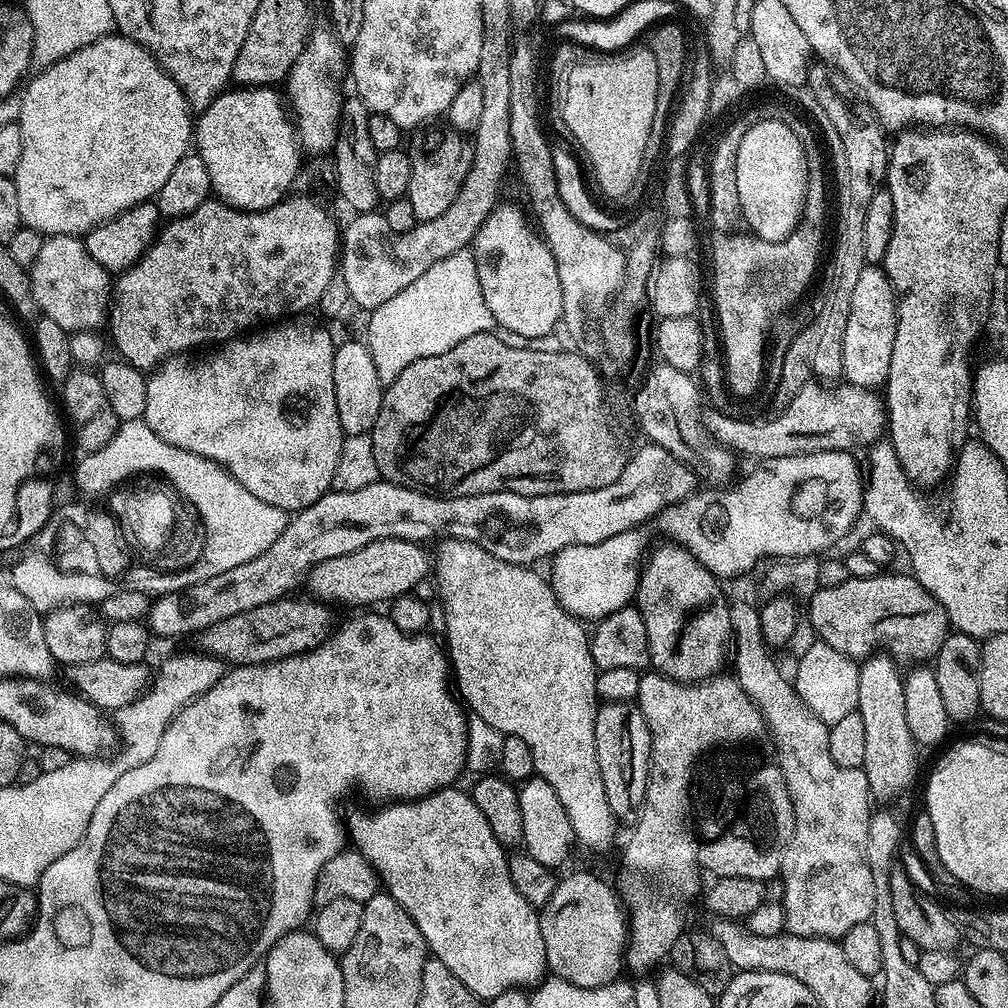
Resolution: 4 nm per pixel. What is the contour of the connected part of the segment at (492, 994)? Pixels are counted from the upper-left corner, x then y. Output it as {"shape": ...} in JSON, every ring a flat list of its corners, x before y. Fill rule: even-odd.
{"shape":[[440,788,429,796,388,802,377,812,352,812,348,822,346,818,346,832,351,847,372,864,388,895,414,918,414,926,422,930,429,953,441,960,466,990,487,1002,511,988,536,986,545,979,546,942,542,942,540,912,518,894,518,886,510,878,509,853,494,838,490,822,486,822,472,795,458,789]]}

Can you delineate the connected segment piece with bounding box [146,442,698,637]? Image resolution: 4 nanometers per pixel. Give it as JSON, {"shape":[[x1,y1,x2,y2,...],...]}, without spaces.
{"shape":[[651,442,645,448,631,453,628,464,618,474,618,482,610,482,610,486,602,486,598,490,585,492,568,492,567,494,546,494,545,496,523,496,513,492,491,492,490,494,474,494,473,496,438,496,425,492,407,483,391,484,385,478,379,478,360,490,345,492,328,491,314,506,306,506,301,512,295,513,288,524,274,538,272,545,258,558,250,558,250,562,242,562,242,566,234,566,219,574,219,579,194,585,190,590,166,593,164,598,155,598,149,603,146,615,146,627,153,637,156,636,192,636,203,634,210,626,222,622,226,618,234,618,234,614,242,614,246,610,254,610,258,606,266,606,266,602,287,597,295,593,299,584,305,583,306,577,318,562,326,562,326,558,338,558,338,554,350,554,362,546,375,540,398,538,399,540,415,540,417,542,449,540,469,540,482,550,494,554,494,558,502,558,507,564,533,565,536,561,551,558,557,552,579,544,597,544,606,542,606,538,614,538,614,534,622,534,631,528,639,529,640,524,647,522,651,516,659,517,670,504,679,504,697,487,697,473,683,464,674,454,662,450,662,446]]}

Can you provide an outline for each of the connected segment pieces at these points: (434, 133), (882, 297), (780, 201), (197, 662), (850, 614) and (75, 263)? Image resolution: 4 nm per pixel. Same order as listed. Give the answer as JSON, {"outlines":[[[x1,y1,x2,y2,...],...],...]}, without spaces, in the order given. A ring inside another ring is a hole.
{"outlines":[[[424,126,411,133,412,141,406,144,408,161,410,162,410,186,408,187,407,199,410,206,414,206,414,214,417,221,423,222,438,218,454,202,454,198,460,193,470,169,472,169,472,149,469,137,465,133,457,131,451,126,444,128,432,128,436,126]],[[865,266,850,298,850,318,846,318,846,338,842,342,843,379,849,385,867,390,887,385,890,350,894,350,896,337,896,302,896,291,883,267]],[[780,118,762,120,752,126,738,146,736,181,738,202,742,202,740,214,743,223,762,239,768,239,770,242,785,240,796,229,796,223,804,213,804,199,808,189,808,167,797,129,784,124]],[[184,652,181,656,172,656,169,660,164,660,160,664,160,669,155,669,154,675,151,677,150,683,144,689,143,695,140,695,134,702,130,702,130,706,122,706,115,709,114,723,118,729,119,735,122,737,122,748,124,744,124,752,120,753,118,758,120,772,126,770,134,770,134,766,142,766,154,754,154,750,158,750,158,742,162,742,162,734,170,726,173,718,190,703,196,700,203,692,210,690,210,686,214,686,220,681,221,676,226,671,226,664,223,659,217,658,212,654,203,656,200,652]],[[911,574,851,577,838,586,820,586,807,604,806,620,812,625,819,643,834,646,834,650,857,662,880,649,887,650,900,662,928,662,950,634,948,615]],[[74,236,47,237,42,250,38,250,38,258,34,258,34,262,30,265,30,275,37,309,54,322,58,322,58,326,62,326,65,332,71,334,101,327,110,304,110,274,102,266,98,266,94,258,90,258,83,239]]]}

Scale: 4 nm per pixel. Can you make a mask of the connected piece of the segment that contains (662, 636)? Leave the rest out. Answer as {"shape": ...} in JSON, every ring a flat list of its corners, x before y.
{"shape":[[675,543,660,544,652,553,647,553,646,559,643,561,640,570,640,582,636,586,635,607,639,608,642,614,642,622,646,622,646,638,648,639,648,655,650,664,657,672,661,672,663,676,669,676,671,680,683,680,685,682,695,682,698,680,706,680,710,676,717,675,721,671,720,663,726,660,726,653,730,648,730,637,732,635,732,627,730,626,730,612,728,605,729,597,724,597,724,592,720,589,721,581,710,570,706,570,706,566,702,566,702,562,698,562,698,558,694,558,694,554,690,554,687,548]]}

